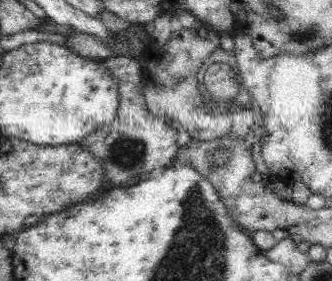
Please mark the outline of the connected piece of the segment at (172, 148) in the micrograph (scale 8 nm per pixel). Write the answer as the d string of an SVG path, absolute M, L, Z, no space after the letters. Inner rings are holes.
M115 56L107 58L104 67L116 78L119 93L119 107L116 110L116 118L101 129L87 134L78 141L81 148L87 149L100 160L104 167L104 175L112 187L122 187L131 177L137 177L139 173L149 173L156 167L165 166L178 149L177 131L167 125L162 117L156 116L147 109L147 101L144 99L144 83L142 68L139 60L127 56Z

